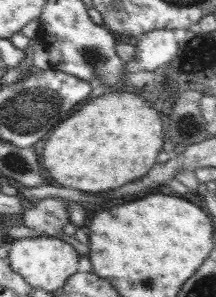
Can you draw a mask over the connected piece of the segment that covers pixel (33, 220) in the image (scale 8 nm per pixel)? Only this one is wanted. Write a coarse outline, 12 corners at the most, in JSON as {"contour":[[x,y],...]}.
{"contour":[[60,198],[34,201],[23,224],[58,237],[70,223]]}

